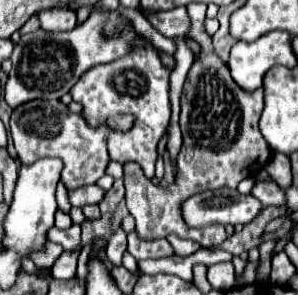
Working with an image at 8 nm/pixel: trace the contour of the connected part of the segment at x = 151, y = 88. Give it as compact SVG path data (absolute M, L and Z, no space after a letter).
M148 44L142 50L136 50L134 54L128 54L126 58L106 64L106 66L94 66L82 78L78 84L70 90L72 98L84 106L84 118L90 120L92 126L100 126L108 114L134 114L136 124L134 130L126 134L112 132L108 136L108 150L110 158L124 164L124 162L136 162L144 170L144 174L152 180L154 178L154 166L158 158L158 142L162 140L168 122L170 122L170 102L168 102L168 78L170 70L166 70L158 58L158 52L152 44Z

